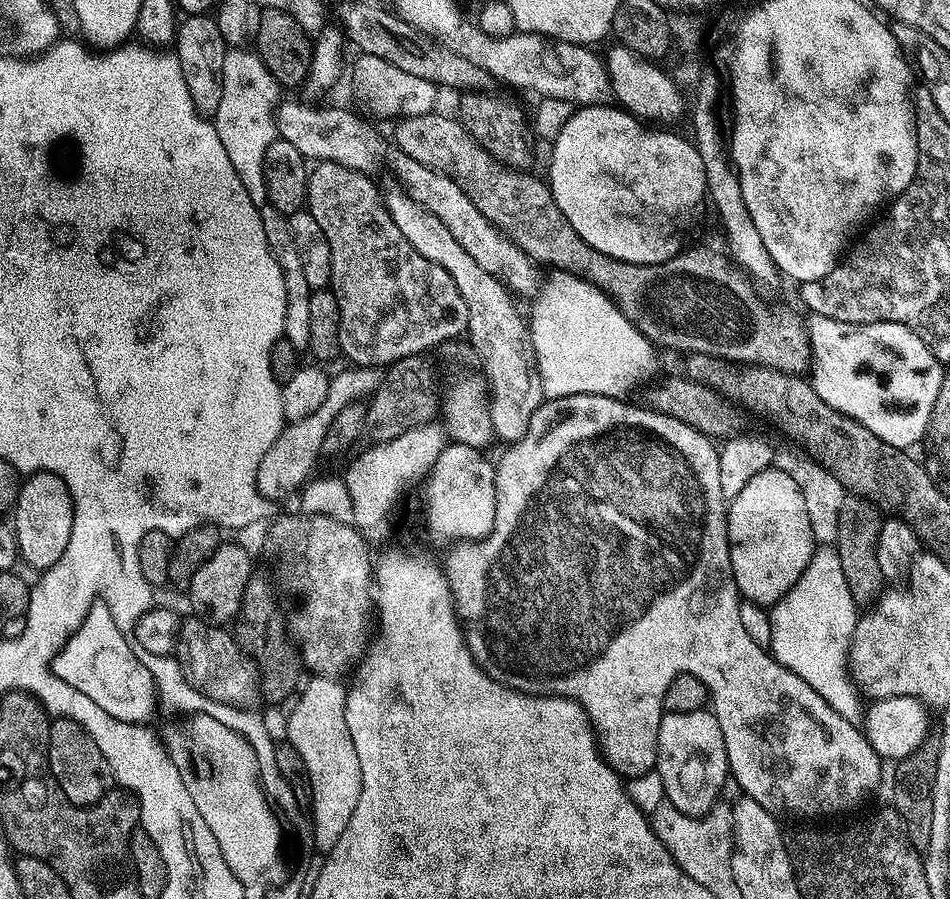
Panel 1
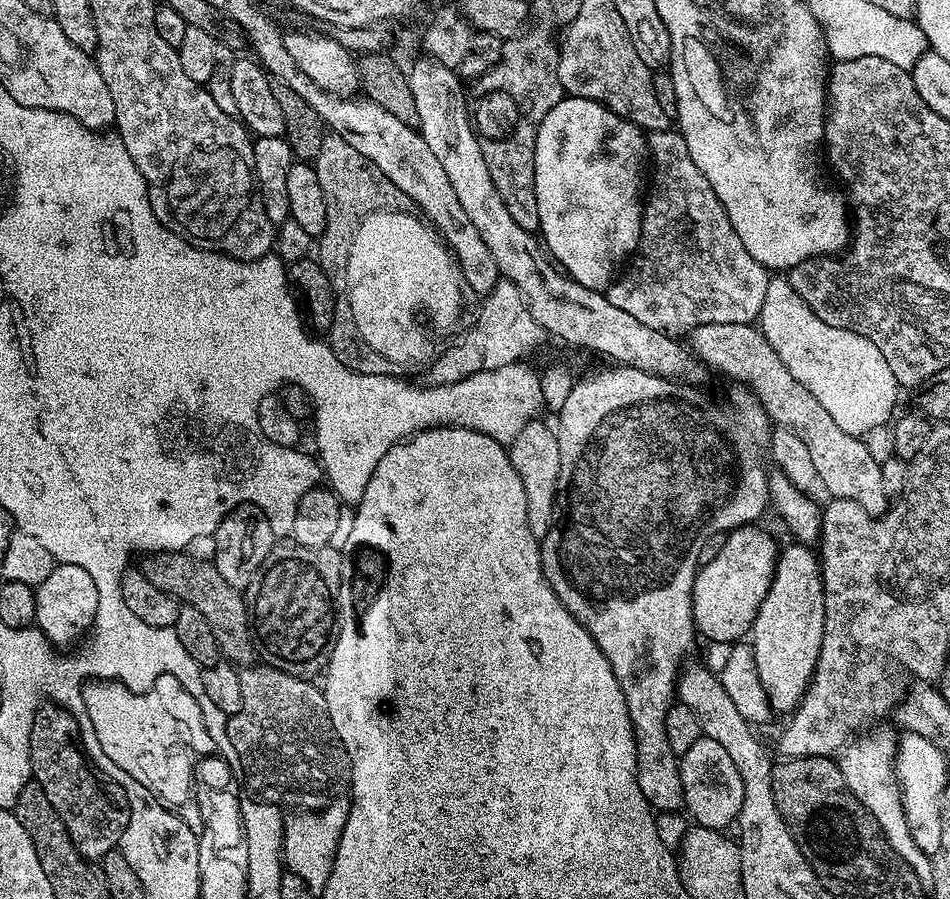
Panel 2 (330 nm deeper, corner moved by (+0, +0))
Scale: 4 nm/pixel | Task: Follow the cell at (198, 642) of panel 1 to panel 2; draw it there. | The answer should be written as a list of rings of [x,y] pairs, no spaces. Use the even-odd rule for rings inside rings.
[[[263,662],[239,669],[240,709],[227,717],[230,746],[240,759],[239,767],[248,775],[247,787],[265,804],[274,804],[284,810],[319,810],[345,791],[352,774],[352,764],[344,744],[330,722],[326,698],[311,679],[291,676]]]

